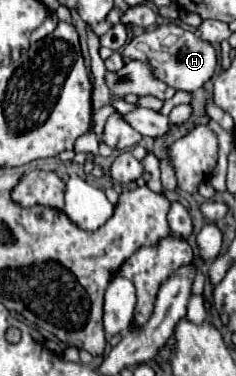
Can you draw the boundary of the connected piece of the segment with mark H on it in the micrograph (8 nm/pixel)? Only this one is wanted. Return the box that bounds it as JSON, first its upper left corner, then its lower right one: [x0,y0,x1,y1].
[123,23,217,91]

